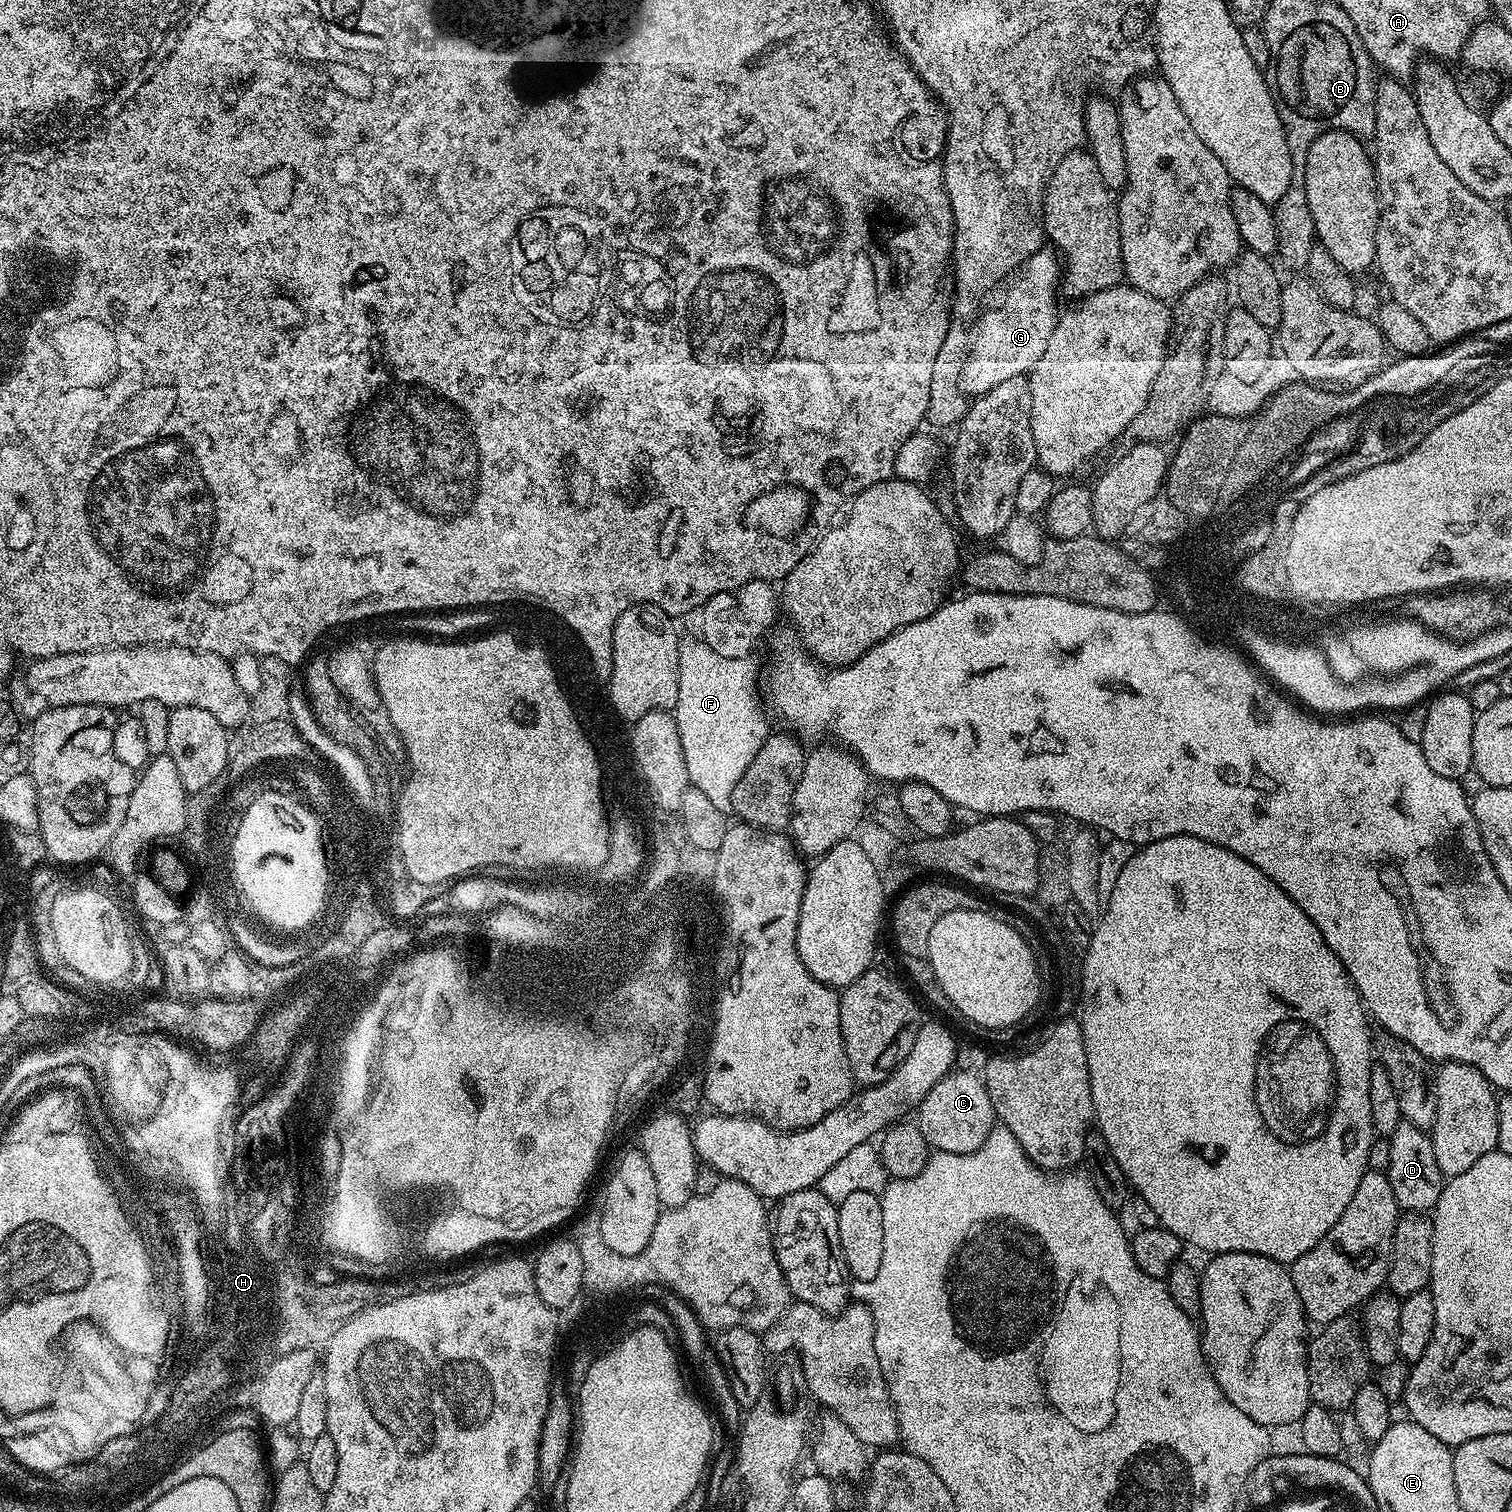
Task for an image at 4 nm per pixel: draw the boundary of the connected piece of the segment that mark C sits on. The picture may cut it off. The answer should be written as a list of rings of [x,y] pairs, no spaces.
[[[960,1071],[949,1072],[915,1109],[914,1123],[922,1138],[926,1138],[929,1149],[950,1154],[970,1154],[984,1145],[997,1123],[996,1111],[983,1079],[977,1073],[975,1076],[972,1072]]]

